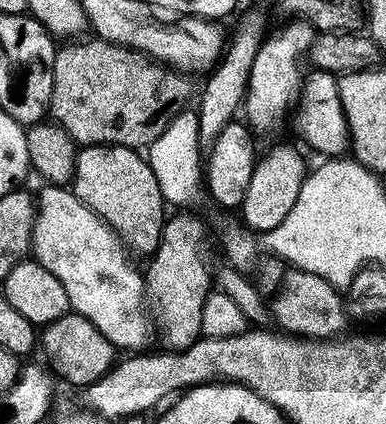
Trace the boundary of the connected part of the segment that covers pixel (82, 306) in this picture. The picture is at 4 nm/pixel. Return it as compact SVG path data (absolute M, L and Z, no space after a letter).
M66 187L43 190L42 198L39 196L36 201L33 260L48 267L64 283L71 310L99 329L115 350L145 350L150 333L152 337L152 321L148 316L143 270L130 265L131 258L122 240L87 205L80 203L74 192Z

